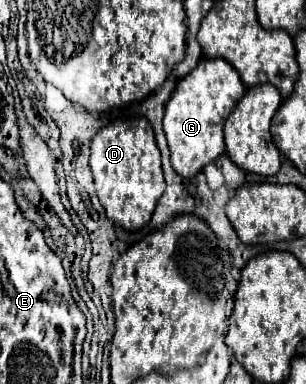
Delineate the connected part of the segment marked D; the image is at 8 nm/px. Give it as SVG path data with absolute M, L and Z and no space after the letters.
M131 117L105 125L91 143L89 163L95 191L107 217L127 231L137 231L147 225L165 191L161 155L155 145L151 123L145 117Z

